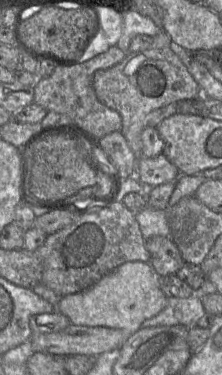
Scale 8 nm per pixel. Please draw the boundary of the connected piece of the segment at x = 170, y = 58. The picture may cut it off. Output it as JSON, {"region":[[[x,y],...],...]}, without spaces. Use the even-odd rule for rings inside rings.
{"region":[[[161,30],[153,37],[152,48],[126,53],[119,64],[98,70],[93,75],[93,89],[98,100],[121,116],[120,132],[137,160],[143,157],[142,131],[145,119],[151,112],[181,100],[202,97],[200,86],[190,74],[170,36]]]}

